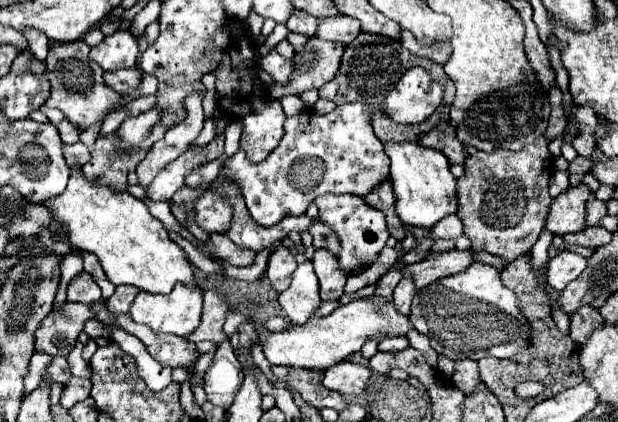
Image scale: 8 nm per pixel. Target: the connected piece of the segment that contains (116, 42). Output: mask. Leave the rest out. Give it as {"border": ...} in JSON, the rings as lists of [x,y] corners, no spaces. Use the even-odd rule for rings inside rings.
{"border":[[[123,30],[107,36],[99,46],[93,46],[89,52],[89,58],[97,62],[105,72],[131,68],[135,66],[137,56],[139,56],[137,40],[129,32],[123,32]]]}

